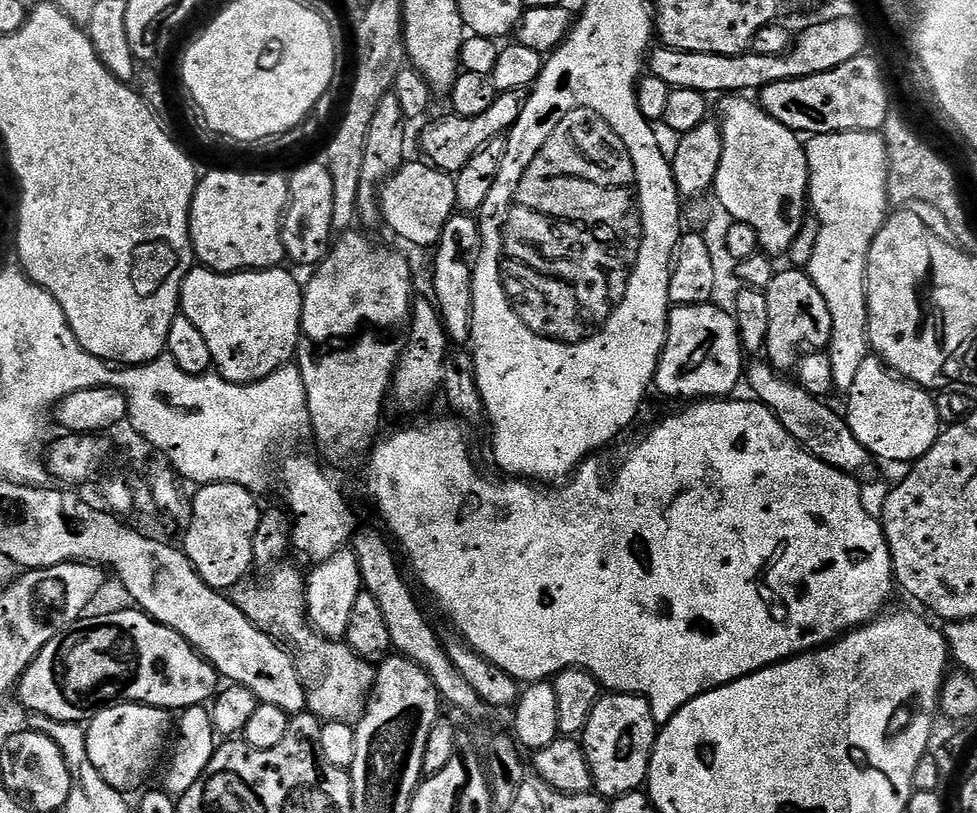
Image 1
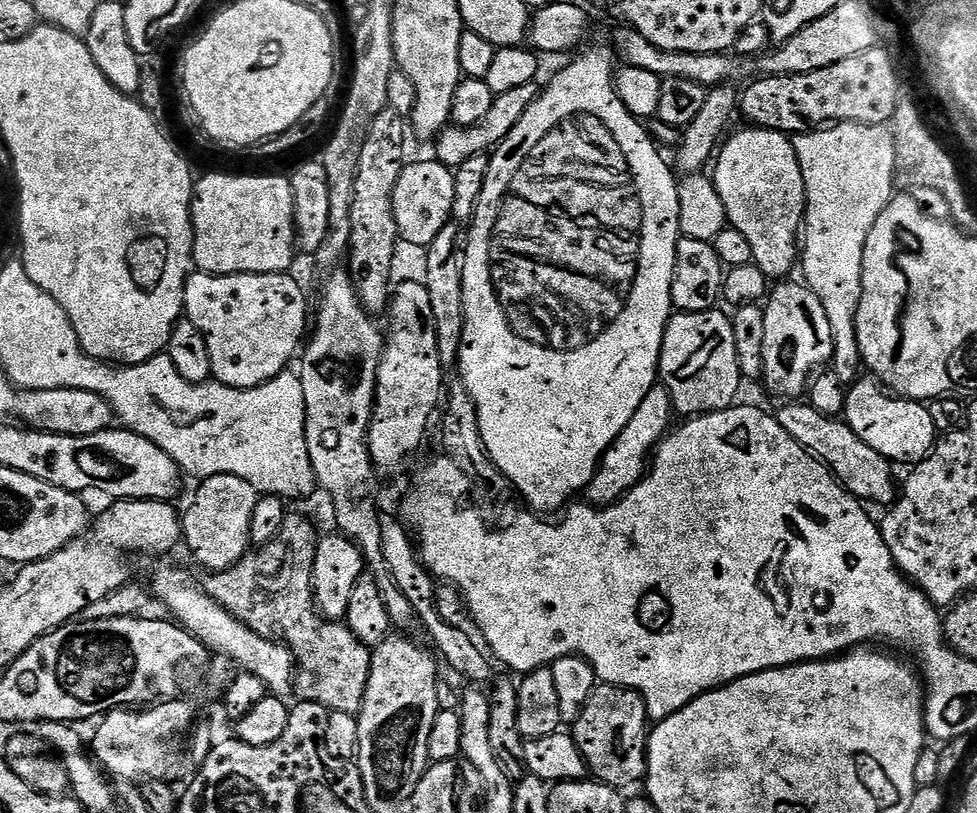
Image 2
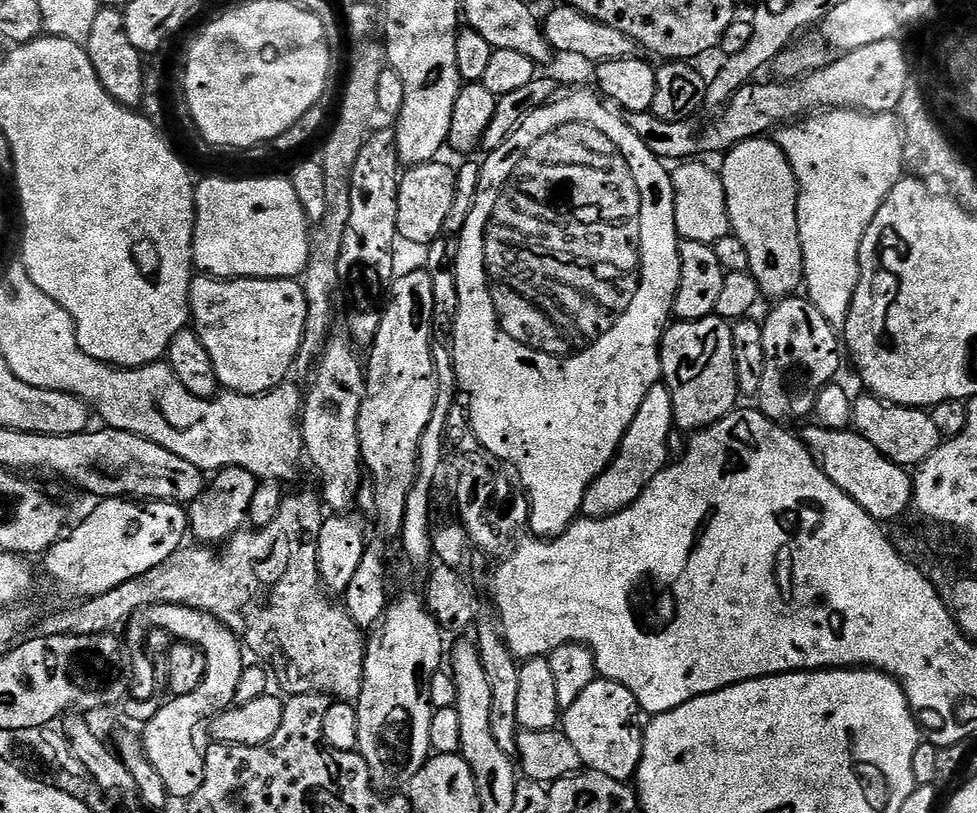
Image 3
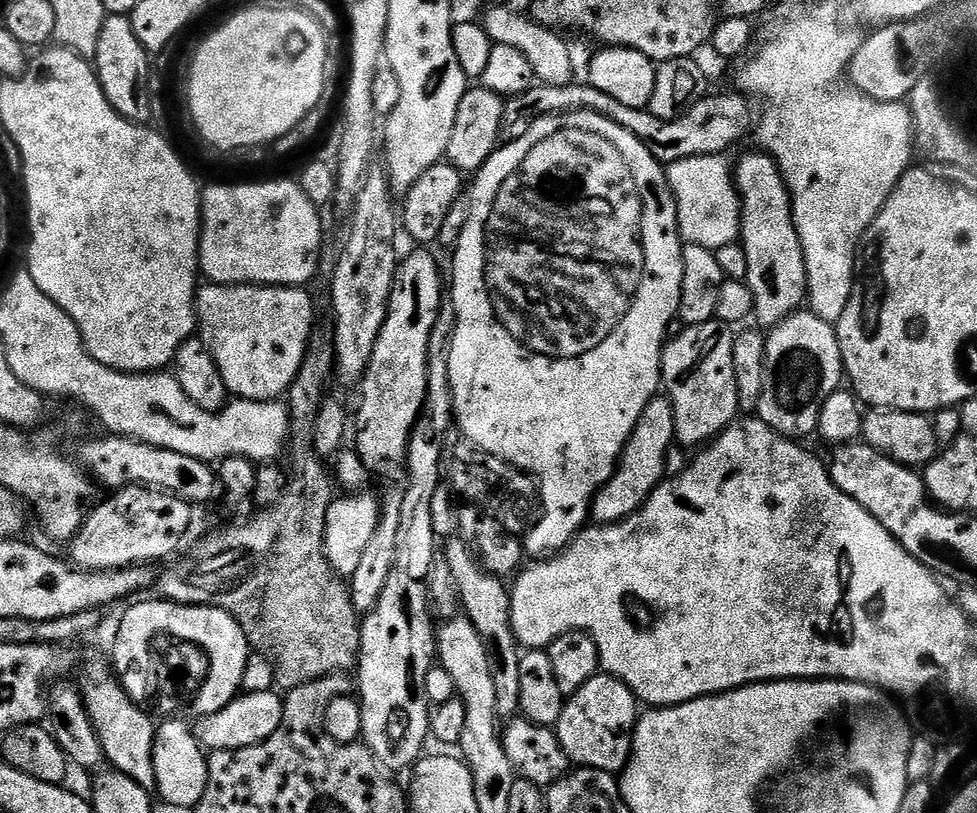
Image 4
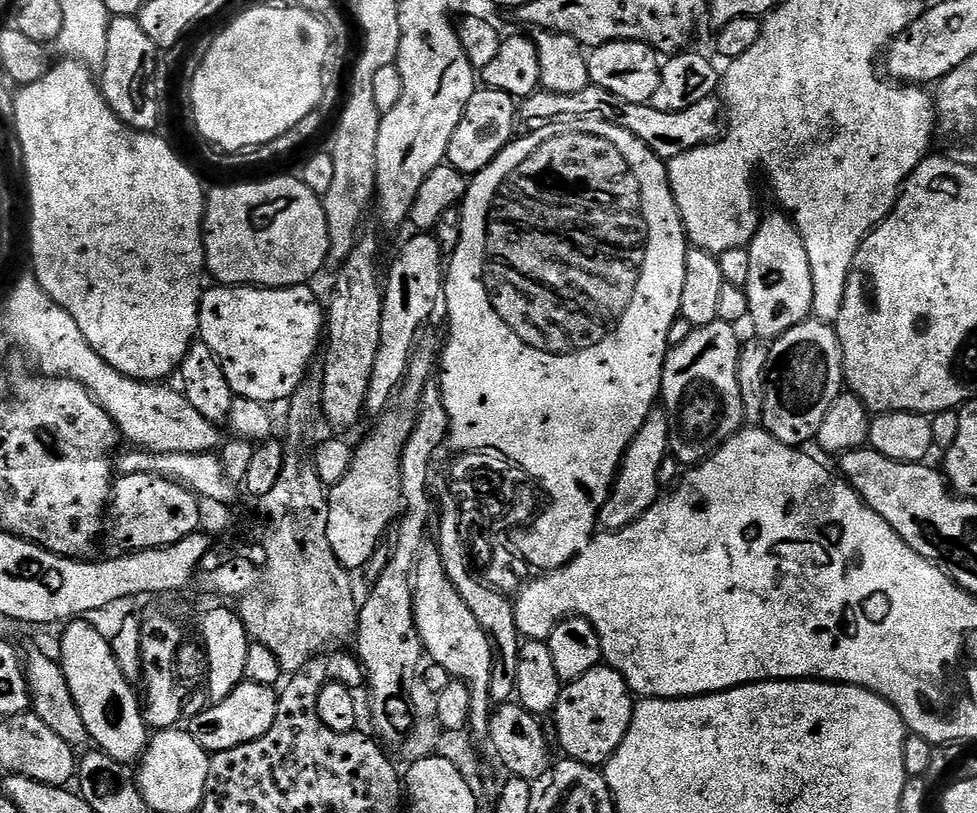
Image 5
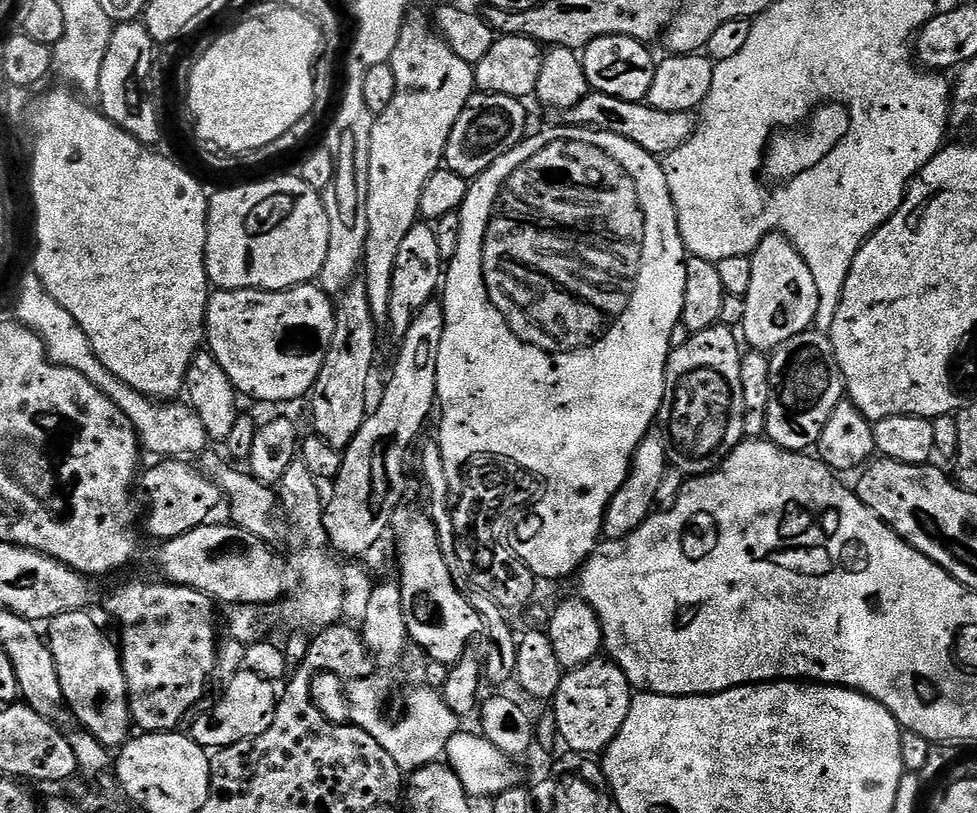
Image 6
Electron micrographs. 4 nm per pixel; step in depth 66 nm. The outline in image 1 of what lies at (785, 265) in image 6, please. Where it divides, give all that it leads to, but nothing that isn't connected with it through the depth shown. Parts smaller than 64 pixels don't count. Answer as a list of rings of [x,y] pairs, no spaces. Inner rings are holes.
[[[728,94],[720,104],[724,149],[718,166],[714,196],[737,224],[752,228],[757,245],[765,253],[787,253],[798,238],[806,219],[808,199],[808,156],[797,133],[770,118],[755,99]]]

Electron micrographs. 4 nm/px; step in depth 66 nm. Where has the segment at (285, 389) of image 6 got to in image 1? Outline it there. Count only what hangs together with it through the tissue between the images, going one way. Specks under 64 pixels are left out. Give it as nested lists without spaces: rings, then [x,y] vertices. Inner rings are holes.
[[[196,266],[186,274],[180,291],[179,311],[186,318],[190,318],[190,322],[194,322],[194,326],[198,326],[202,338],[206,338],[206,347],[210,350],[212,368],[224,380],[229,380],[235,384],[253,384],[255,380],[261,380],[270,374],[274,374],[274,370],[278,370],[295,357],[296,349],[300,347],[302,339],[300,319],[302,318],[302,306],[304,305],[304,290],[301,281],[296,281],[286,269],[287,267],[277,266],[274,268],[257,268],[254,272],[213,272],[211,268]]]

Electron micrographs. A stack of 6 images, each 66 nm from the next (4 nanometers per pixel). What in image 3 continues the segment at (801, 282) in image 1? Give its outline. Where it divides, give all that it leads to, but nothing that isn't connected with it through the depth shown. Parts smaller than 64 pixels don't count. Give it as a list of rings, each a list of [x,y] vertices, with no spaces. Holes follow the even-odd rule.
[[[793,294],[779,301],[773,308],[776,309],[762,320],[766,370],[762,377],[758,408],[777,422],[807,421],[815,413],[818,394],[837,379],[842,344],[837,329],[832,328],[830,322],[822,318],[818,306],[814,306],[803,295]]]

